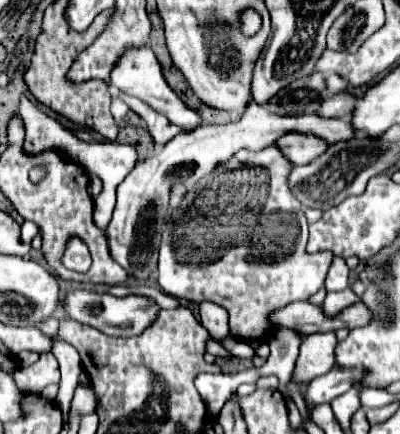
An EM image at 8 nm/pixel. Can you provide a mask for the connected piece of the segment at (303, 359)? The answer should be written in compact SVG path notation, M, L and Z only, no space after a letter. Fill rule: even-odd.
M333 332L309 334L303 338L293 376L291 376L289 384L281 390L287 400L293 400L299 406L299 410L303 404L299 384L303 384L303 382L309 384L313 378L329 372L335 366L335 354L333 354L335 344L337 344L337 340L335 340Z

